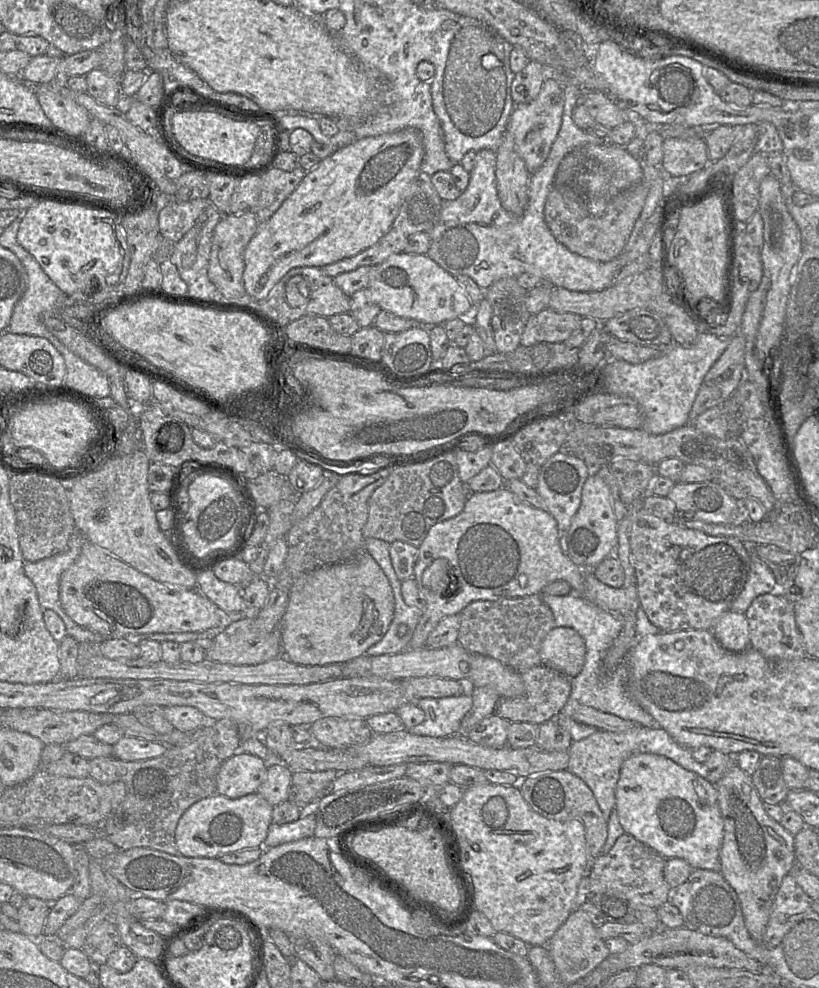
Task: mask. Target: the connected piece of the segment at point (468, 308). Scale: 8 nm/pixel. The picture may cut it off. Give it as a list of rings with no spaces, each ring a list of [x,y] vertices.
[[[401,252],[371,266],[368,290],[371,300],[381,310],[414,320],[424,327],[444,325],[457,317],[469,318],[473,312],[473,305],[465,289],[427,254]]]

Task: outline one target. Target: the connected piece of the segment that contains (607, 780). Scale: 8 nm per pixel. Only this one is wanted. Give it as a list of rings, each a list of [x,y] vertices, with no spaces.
[[[635,727],[625,732],[598,730],[583,740],[572,742],[568,750],[567,770],[581,778],[589,786],[605,819],[608,821],[611,811],[616,806],[617,783],[621,766],[626,759],[637,753],[660,755],[706,779],[708,776],[707,768],[704,763],[699,763],[692,757],[692,751],[679,745],[660,727]]]

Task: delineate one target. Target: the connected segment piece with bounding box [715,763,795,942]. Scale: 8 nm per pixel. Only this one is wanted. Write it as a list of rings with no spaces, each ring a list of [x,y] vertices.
[[[736,763],[715,786],[724,823],[719,871],[739,899],[750,936],[761,942],[776,893],[795,862],[794,836],[767,815],[751,776]]]

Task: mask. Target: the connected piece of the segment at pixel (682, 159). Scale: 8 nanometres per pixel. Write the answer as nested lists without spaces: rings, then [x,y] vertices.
[[[703,137],[665,138],[661,169],[668,177],[687,176],[705,168],[709,163]]]

